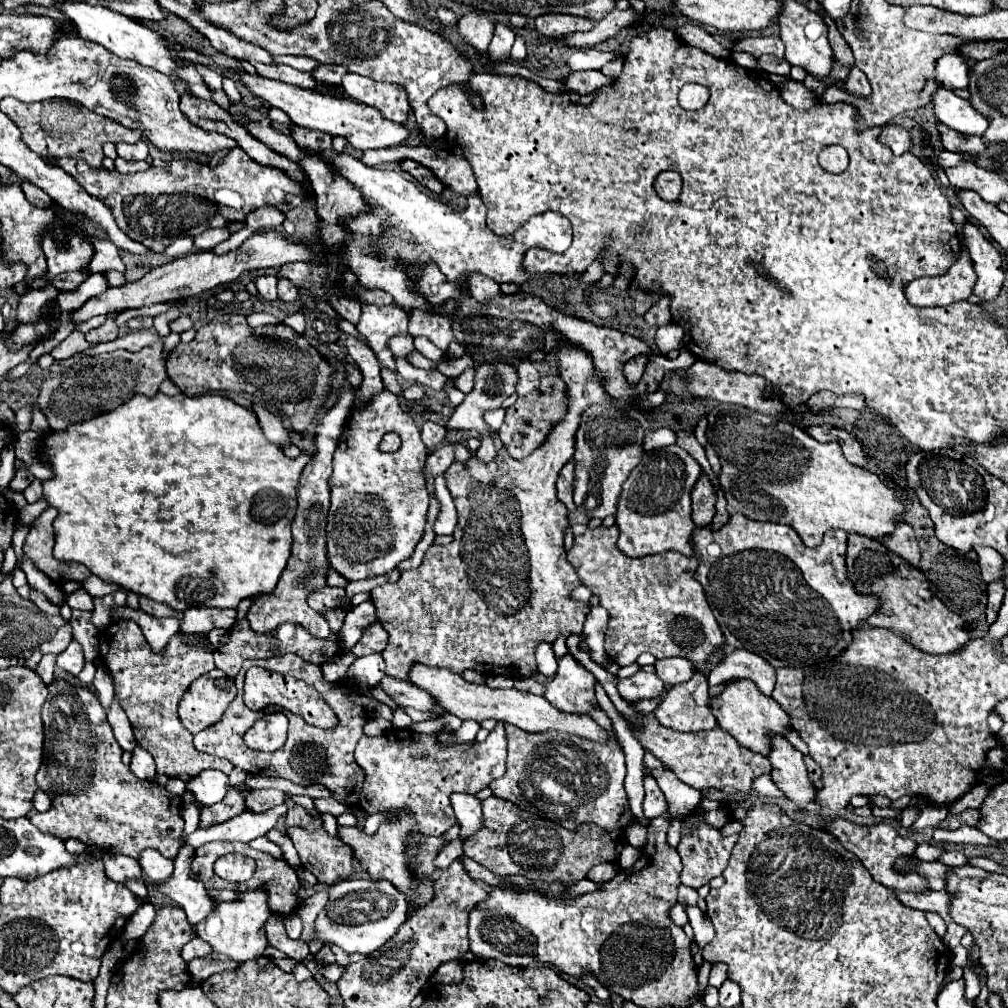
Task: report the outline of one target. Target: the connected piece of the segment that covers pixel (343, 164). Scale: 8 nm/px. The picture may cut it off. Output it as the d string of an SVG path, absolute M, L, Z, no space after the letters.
M326 150L324 158L334 164L338 174L350 178L350 182L362 190L366 202L374 206L374 214L366 214L366 218L358 218L358 222L346 222L350 228L350 242L346 242L346 266L350 266L362 286L382 288L394 296L396 306L362 306L362 318L356 326L370 342L378 360L390 370L396 370L394 354L386 344L394 334L408 330L408 310L422 308L426 312L436 312L430 310L426 300L418 298L418 294L410 294L410 278L406 278L404 272L406 262L418 264L430 258L430 262L438 264L448 280L460 282L462 290L466 290L468 272L480 272L496 282L512 282L520 286L531 278L524 268L524 254L528 248L538 244L544 250L562 252L570 244L570 222L558 212L542 212L532 216L528 224L520 226L514 234L496 236L486 226L486 206L482 206L478 194L468 198L468 206L462 212L456 212L448 204L418 190L416 184L402 178L398 172L370 168L364 162L336 150Z

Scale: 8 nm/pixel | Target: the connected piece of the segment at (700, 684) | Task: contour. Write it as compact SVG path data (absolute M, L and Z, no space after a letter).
M694 672L688 682L672 686L662 704L654 710L654 716L664 728L678 732L712 730L716 718L708 702L706 674Z

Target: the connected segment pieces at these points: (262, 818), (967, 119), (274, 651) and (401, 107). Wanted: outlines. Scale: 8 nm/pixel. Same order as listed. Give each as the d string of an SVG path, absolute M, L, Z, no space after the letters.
M280 804L274 810L268 810L266 814L256 814L256 812L246 810L240 816L226 820L224 824L218 824L218 826L206 828L206 830L196 830L196 832L188 834L184 838L184 842L188 846L192 846L194 850L206 842L212 842L212 840L250 842L258 836L266 836L266 832L272 830L276 826L278 818L284 816L286 812L288 812L288 804Z
M942 86L932 94L932 110L936 118L952 130L958 130L962 134L978 134L978 136L986 132L988 126L986 118L978 114L968 100L958 98L954 92L944 90Z
M332 610L330 614L324 614L324 618L330 622L330 628L332 628L332 636L326 642L322 642L320 638L314 638L312 634L306 634L306 630L302 630L300 626L294 626L294 624L282 624L278 630L274 630L274 634L254 634L250 630L250 626L246 626L246 620L242 620L238 626L234 626L230 630L230 642L220 646L218 650L214 650L216 668L224 670L226 676L234 678L246 658L272 658L272 656L278 656L284 652L294 652L294 654L302 656L306 662L320 666L320 664L328 662L336 652L340 652L338 642L336 642L336 634L338 634L340 626L344 624L342 610Z
M346 74L342 80L342 88L346 90L348 98L378 108L388 120L406 122L410 106L406 102L406 92L394 84L380 84L364 76Z

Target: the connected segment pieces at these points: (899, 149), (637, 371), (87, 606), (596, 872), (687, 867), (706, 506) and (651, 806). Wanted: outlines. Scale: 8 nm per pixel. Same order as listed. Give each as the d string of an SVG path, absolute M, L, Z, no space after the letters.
M886 124L882 126L882 134L878 136L878 140L888 146L896 156L904 154L910 150L912 146L912 138L910 138L910 132L898 124Z
M636 358L634 362L628 362L628 364L624 366L626 378L630 378L630 382L638 382L638 378L642 376L644 366L646 366L646 358L644 358L644 360L642 360L642 358Z
M84 588L68 594L68 600L66 600L66 602L68 602L68 606L74 608L74 610L88 610L88 612L94 610L92 598L90 598L90 594L88 594Z
M606 862L606 864L598 864L598 866L590 868L588 874L586 874L586 878L592 880L592 882L596 882L596 884L604 884L604 882L610 882L616 876L616 872L618 872L616 864Z
M698 822L698 828L682 830L682 840L678 844L678 854L682 858L684 870L680 874L682 884L690 888L700 888L712 878L720 876L730 858L730 850L738 836L722 838L720 830Z
M702 472L692 490L692 520L698 528L712 522L712 518L716 514L714 504L716 504L716 490L714 490L710 478Z
M644 778L644 788L646 788L646 798L642 804L644 816L646 818L654 818L662 812L666 812L666 800L662 798L662 790L658 790L658 784L654 778Z

